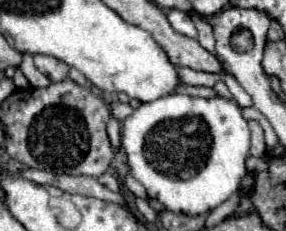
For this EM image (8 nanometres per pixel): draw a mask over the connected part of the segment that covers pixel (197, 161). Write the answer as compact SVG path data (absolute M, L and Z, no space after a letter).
M177 93L141 103L123 121L121 143L131 175L147 189L151 199L161 201L173 213L209 213L239 189L241 177L247 173L247 119L235 101L225 97L203 99Z

